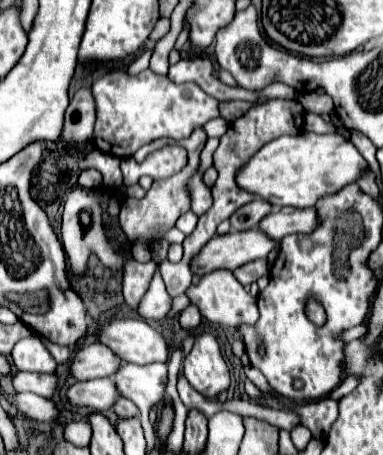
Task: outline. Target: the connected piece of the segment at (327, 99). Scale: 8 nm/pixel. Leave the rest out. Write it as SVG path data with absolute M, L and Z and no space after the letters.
M300 93L298 97L296 97L300 103L302 103L302 107L306 109L306 111L310 111L310 113L330 113L332 109L334 109L334 101L332 101L332 97L330 95L316 95L316 93Z

